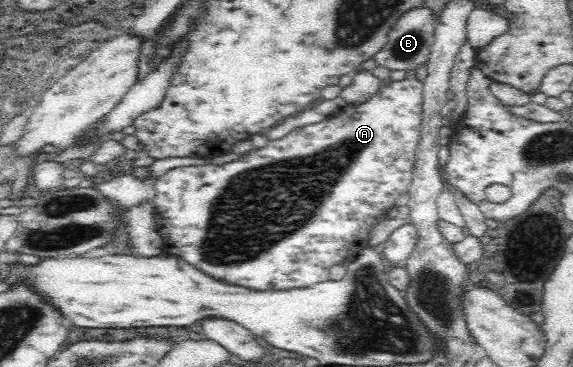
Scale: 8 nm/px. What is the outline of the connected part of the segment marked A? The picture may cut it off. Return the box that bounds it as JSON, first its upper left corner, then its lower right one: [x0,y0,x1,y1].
[153,70,422,291]

